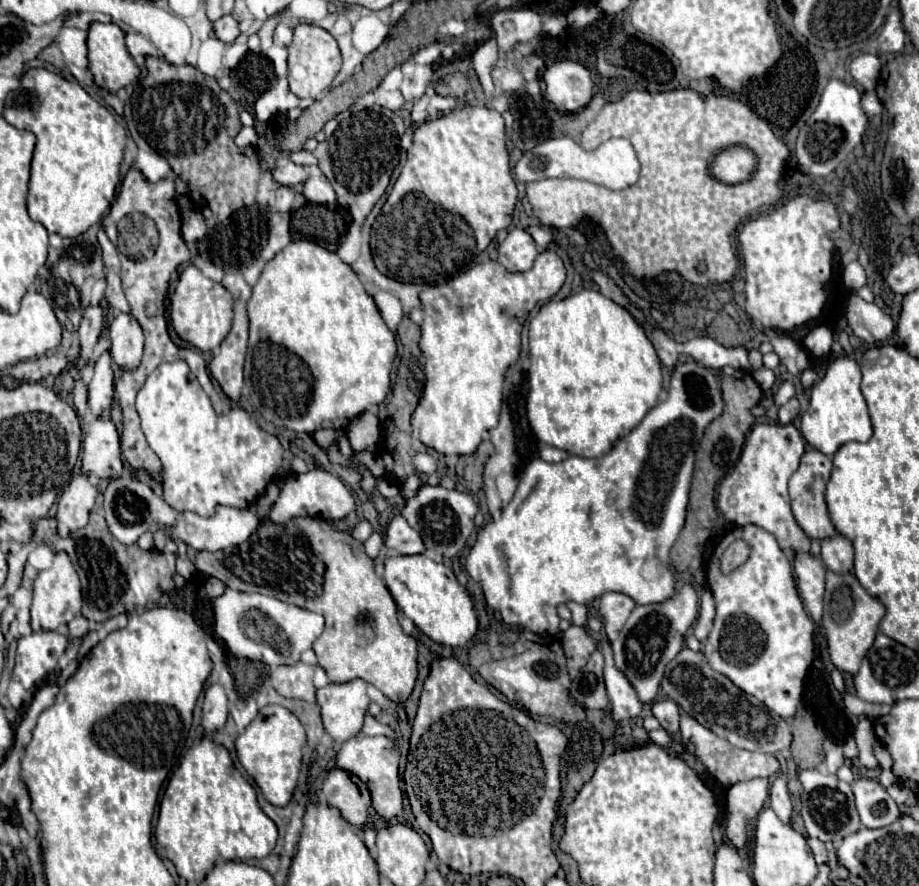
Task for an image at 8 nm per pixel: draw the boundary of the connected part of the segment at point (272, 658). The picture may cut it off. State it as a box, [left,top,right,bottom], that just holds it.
[214,589,324,665]

